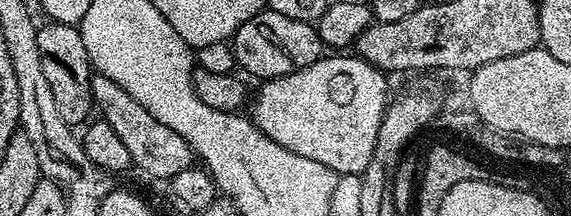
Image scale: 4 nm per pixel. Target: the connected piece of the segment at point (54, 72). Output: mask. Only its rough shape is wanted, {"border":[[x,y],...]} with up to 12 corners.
{"border":[[74,24],[37,27],[58,118],[94,112],[94,69]]}

